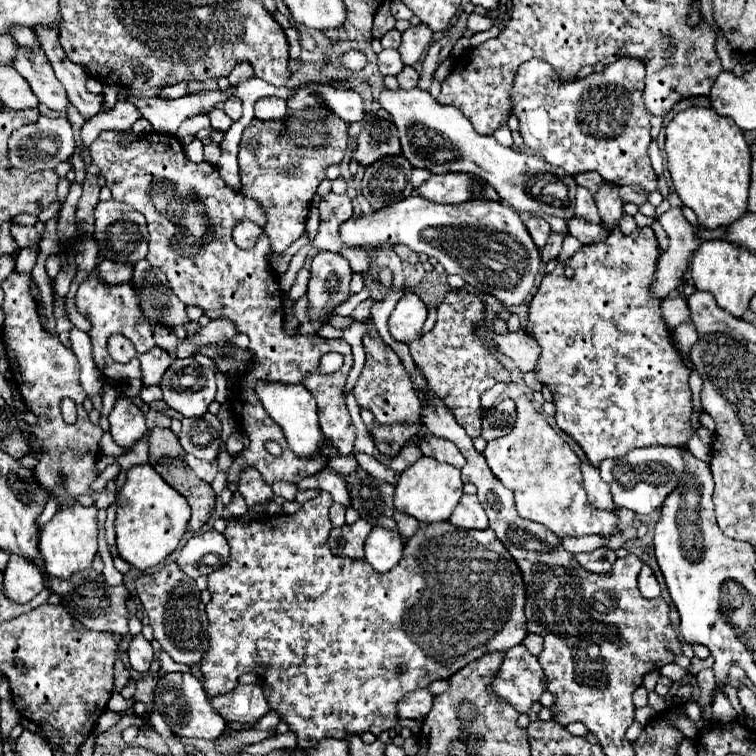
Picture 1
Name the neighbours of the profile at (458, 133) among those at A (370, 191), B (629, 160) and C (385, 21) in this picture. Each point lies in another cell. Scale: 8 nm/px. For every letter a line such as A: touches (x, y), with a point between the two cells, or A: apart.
A: touches (407, 159)
B: touches (553, 165)
C: apart

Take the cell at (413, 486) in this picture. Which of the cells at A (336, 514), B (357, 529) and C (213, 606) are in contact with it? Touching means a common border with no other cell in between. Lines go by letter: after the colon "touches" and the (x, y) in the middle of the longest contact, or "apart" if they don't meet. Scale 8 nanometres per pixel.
A: apart
B: apart
C: touches (434, 522)

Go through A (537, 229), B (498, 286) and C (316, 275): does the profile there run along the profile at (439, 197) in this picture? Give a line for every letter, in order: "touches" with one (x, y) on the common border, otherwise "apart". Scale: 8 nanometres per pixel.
A: apart
B: touches (441, 203)
C: apart

